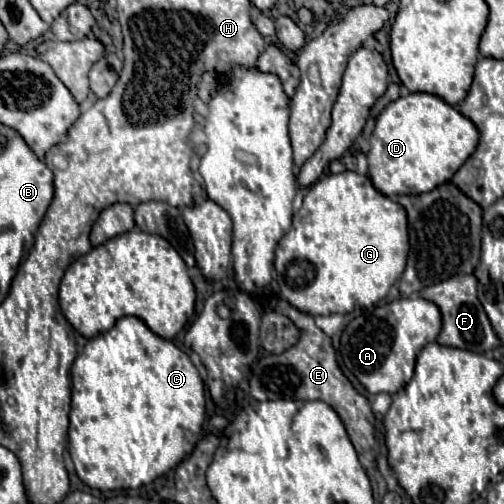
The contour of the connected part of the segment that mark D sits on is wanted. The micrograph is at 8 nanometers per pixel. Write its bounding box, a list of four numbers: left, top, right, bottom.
[367,92,479,196]

